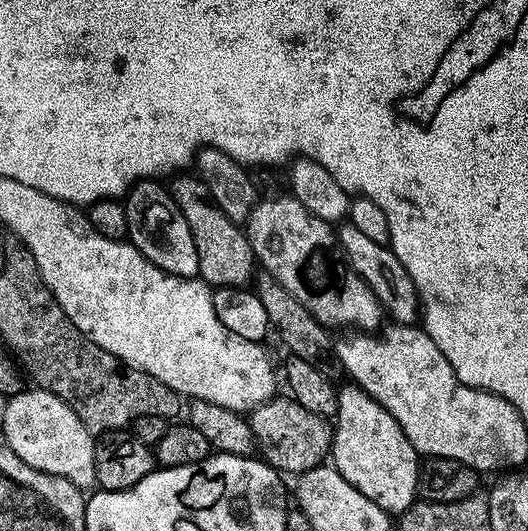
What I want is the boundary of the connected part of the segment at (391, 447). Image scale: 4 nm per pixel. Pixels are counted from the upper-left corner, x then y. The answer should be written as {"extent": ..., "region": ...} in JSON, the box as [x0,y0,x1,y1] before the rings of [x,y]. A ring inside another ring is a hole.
{"extent":[329,383,421,515],"region":[[[354,383],[339,389],[339,410],[333,418],[329,454],[333,467],[365,499],[377,503],[381,511],[398,515],[414,505],[419,492],[421,454],[401,431],[397,419]]]}

